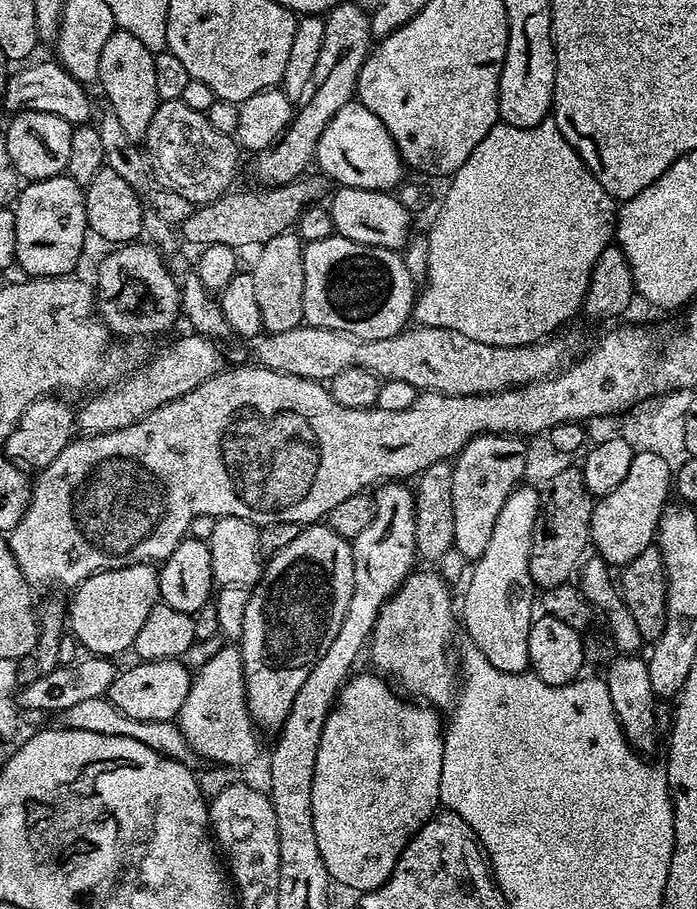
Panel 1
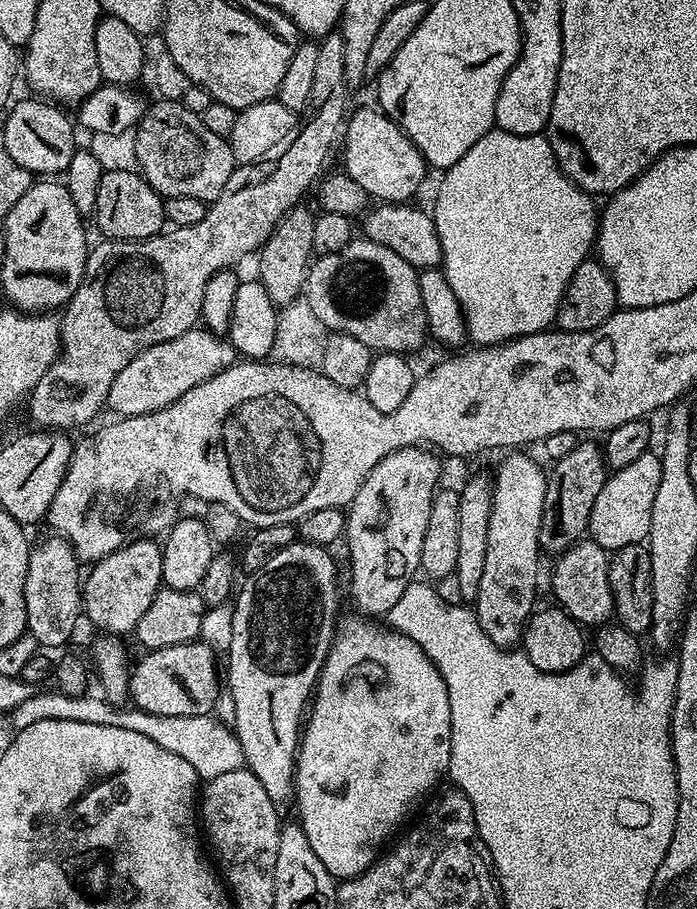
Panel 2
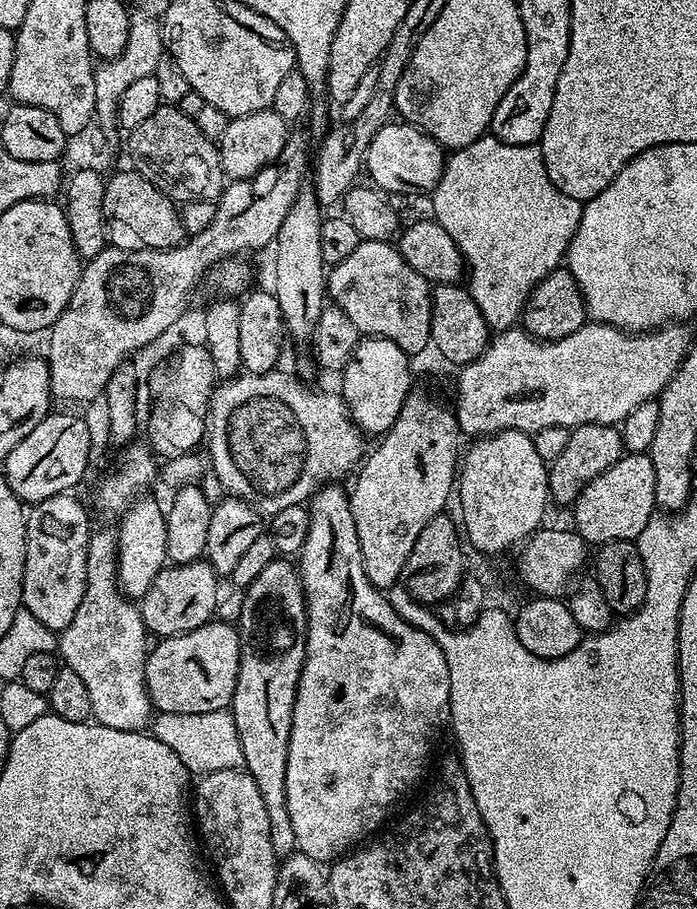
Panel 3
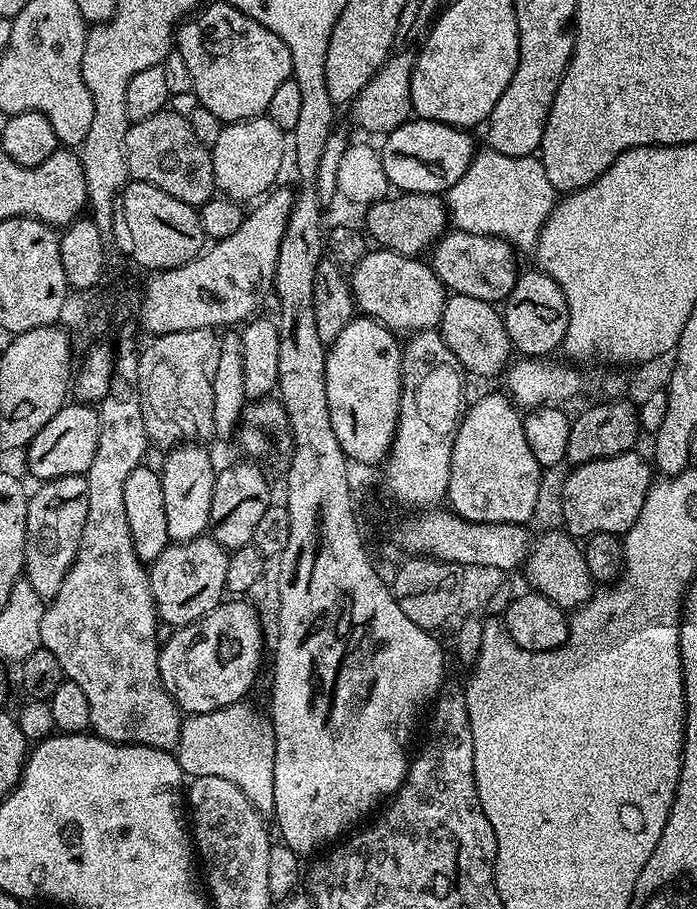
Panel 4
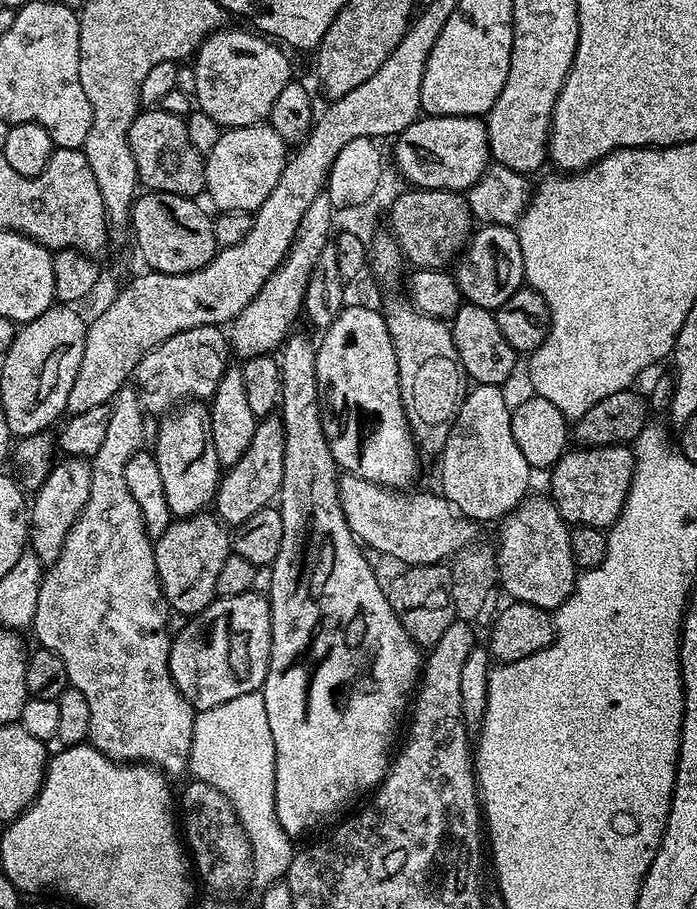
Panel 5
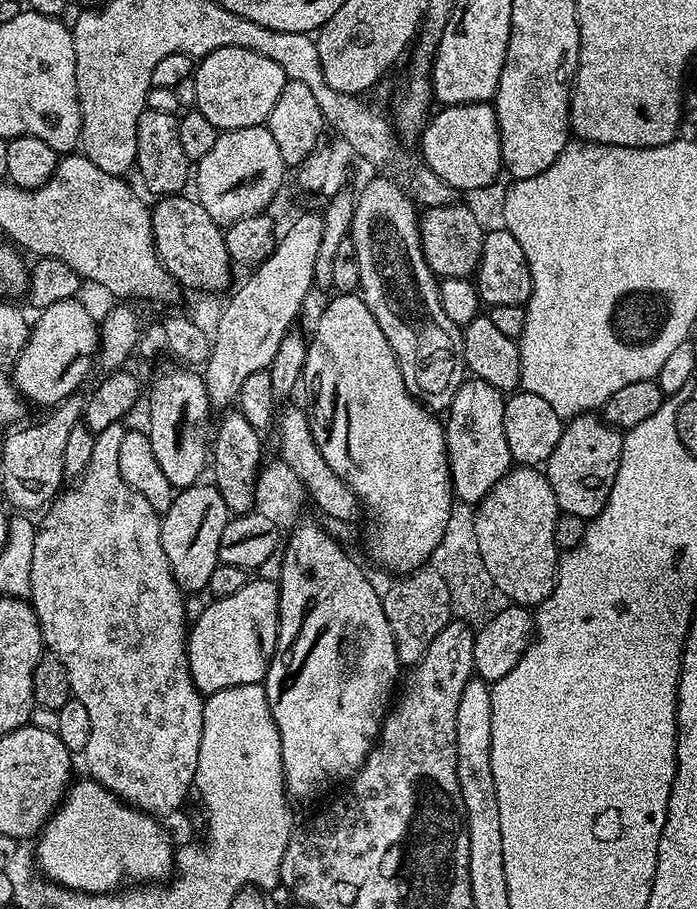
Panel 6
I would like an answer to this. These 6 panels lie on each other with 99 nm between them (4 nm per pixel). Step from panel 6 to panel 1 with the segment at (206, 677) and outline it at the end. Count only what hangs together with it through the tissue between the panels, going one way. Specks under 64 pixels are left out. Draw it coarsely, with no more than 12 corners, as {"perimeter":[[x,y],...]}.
{"perimeter":[[146,660],[117,671],[106,699],[139,720],[179,717],[187,663]]}

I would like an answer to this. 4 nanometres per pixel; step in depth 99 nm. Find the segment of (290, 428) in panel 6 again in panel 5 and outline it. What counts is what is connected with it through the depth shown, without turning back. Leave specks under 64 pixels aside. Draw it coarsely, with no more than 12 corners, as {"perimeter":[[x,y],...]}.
{"perimeter":[[337,479],[361,545],[404,566],[465,551],[477,525],[435,491]]}

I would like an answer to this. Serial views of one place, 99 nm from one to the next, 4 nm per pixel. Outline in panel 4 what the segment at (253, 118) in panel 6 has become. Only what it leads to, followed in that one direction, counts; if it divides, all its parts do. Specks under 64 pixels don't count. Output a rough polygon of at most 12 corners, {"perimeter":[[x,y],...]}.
{"perimeter":[[226,2],[174,37],[200,107],[265,115],[286,42]]}

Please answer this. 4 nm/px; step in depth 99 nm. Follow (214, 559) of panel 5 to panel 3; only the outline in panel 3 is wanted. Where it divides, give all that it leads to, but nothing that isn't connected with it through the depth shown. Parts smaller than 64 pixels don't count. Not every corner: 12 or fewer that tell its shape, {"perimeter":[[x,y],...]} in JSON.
{"perimeter":[[207,559],[169,563],[139,601],[153,637],[216,616],[222,589]]}

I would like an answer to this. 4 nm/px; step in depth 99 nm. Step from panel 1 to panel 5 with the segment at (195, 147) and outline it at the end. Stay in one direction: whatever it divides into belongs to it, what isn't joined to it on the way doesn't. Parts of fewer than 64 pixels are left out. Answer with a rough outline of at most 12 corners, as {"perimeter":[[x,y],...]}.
{"perimeter":[[159,106],[128,131],[145,189],[196,198],[205,157],[185,117]]}

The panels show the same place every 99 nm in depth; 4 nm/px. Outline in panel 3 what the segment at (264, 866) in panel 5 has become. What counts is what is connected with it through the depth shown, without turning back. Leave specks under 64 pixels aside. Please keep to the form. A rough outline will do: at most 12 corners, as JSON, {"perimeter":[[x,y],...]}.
{"perimeter":[[231,711],[162,712],[150,732],[189,773],[240,768]]}

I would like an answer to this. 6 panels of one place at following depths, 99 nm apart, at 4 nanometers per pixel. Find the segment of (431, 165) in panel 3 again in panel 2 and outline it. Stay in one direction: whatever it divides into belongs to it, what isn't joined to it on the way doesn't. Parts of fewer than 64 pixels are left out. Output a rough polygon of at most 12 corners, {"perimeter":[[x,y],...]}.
{"perimeter":[[383,112],[347,117],[342,168],[373,201],[413,199],[426,165]]}

